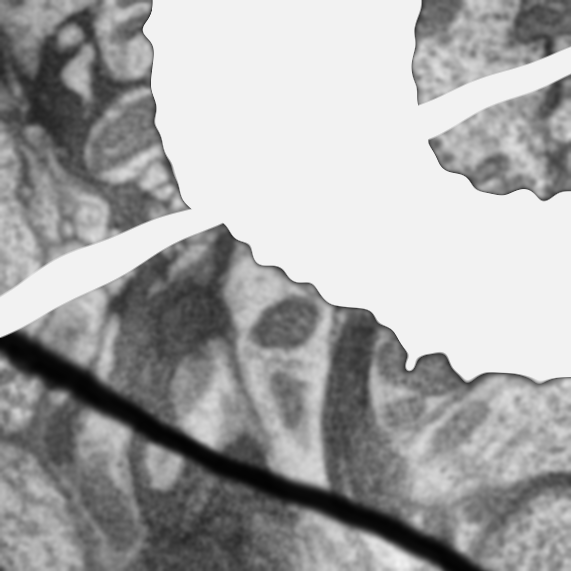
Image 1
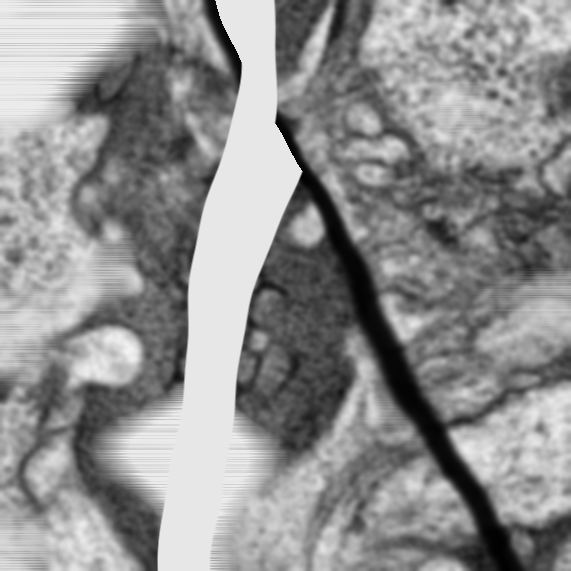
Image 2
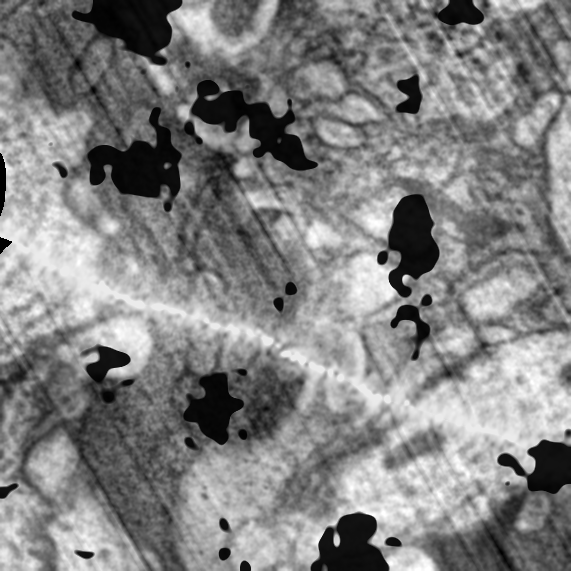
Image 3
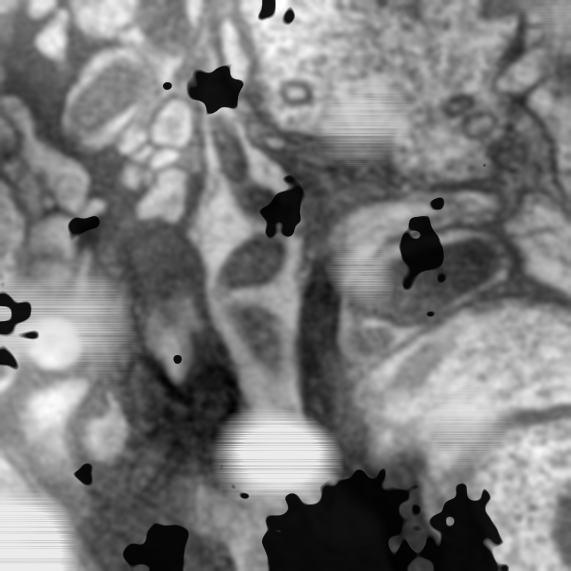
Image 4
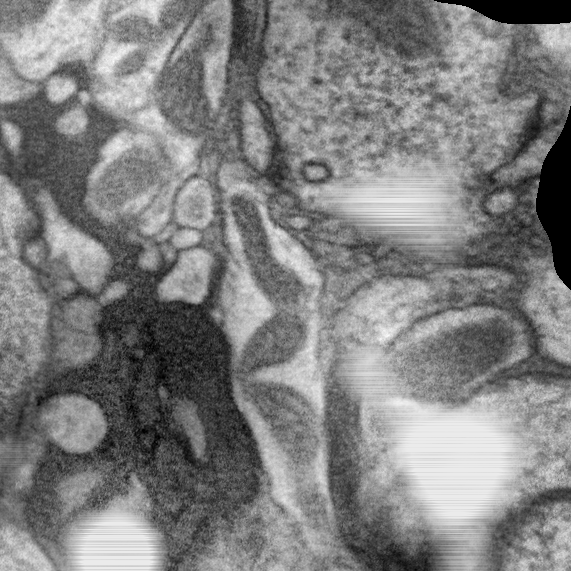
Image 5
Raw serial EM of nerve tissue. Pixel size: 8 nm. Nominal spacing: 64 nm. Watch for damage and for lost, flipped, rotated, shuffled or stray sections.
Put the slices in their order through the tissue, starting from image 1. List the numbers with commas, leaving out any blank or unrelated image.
1, 4, 5, 2, 3

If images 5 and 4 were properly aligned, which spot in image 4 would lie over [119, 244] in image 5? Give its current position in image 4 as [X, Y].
[98, 162]

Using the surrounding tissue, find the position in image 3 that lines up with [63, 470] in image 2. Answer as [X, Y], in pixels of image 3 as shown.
[66, 461]

